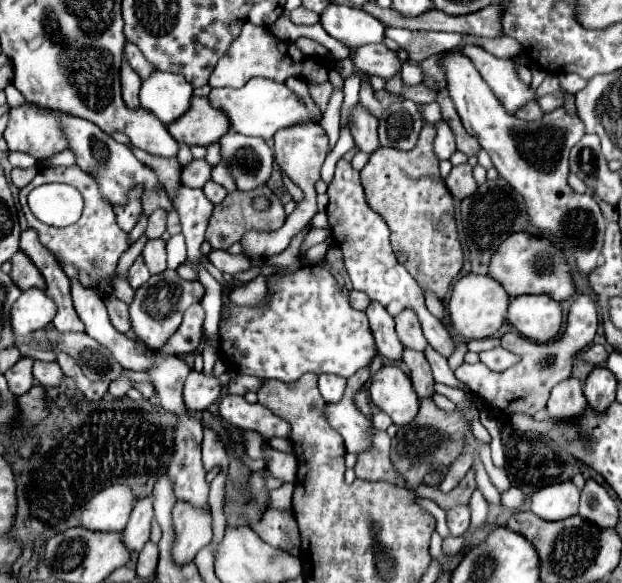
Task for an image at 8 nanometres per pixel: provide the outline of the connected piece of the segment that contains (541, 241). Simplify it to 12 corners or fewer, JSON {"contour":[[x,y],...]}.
{"contour":[[513,233],[489,275],[509,297],[575,295],[563,249]]}

